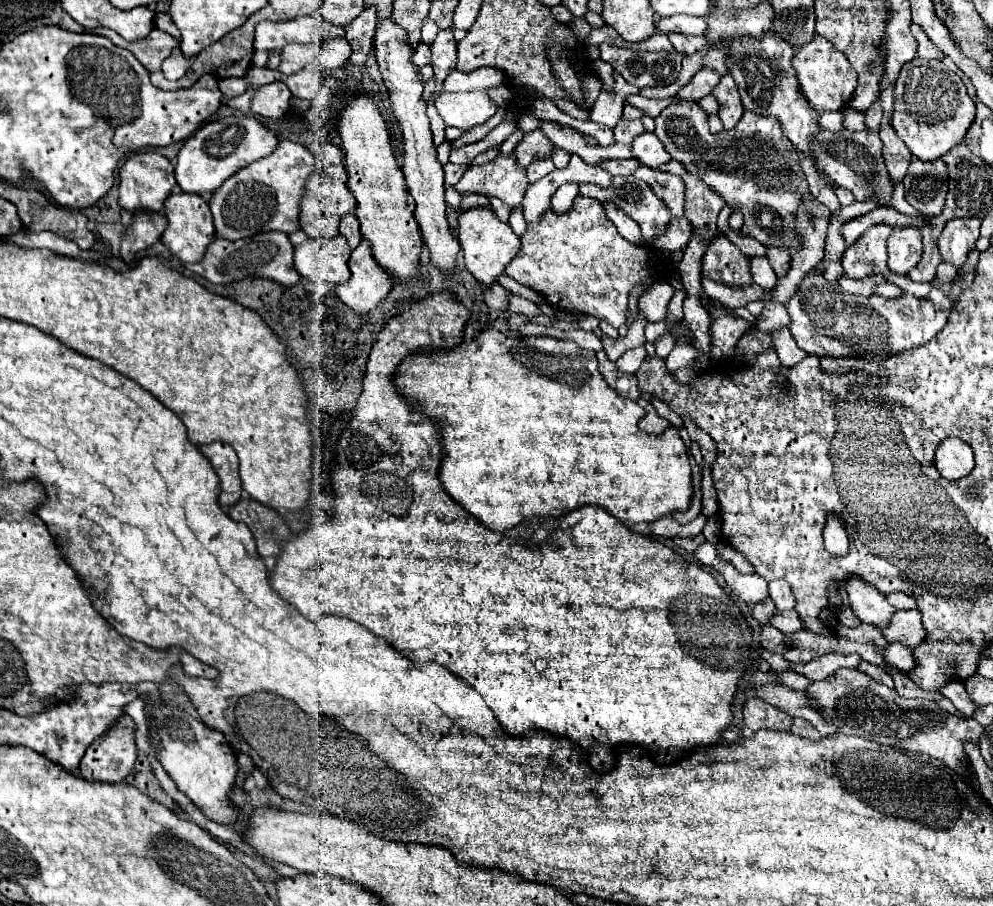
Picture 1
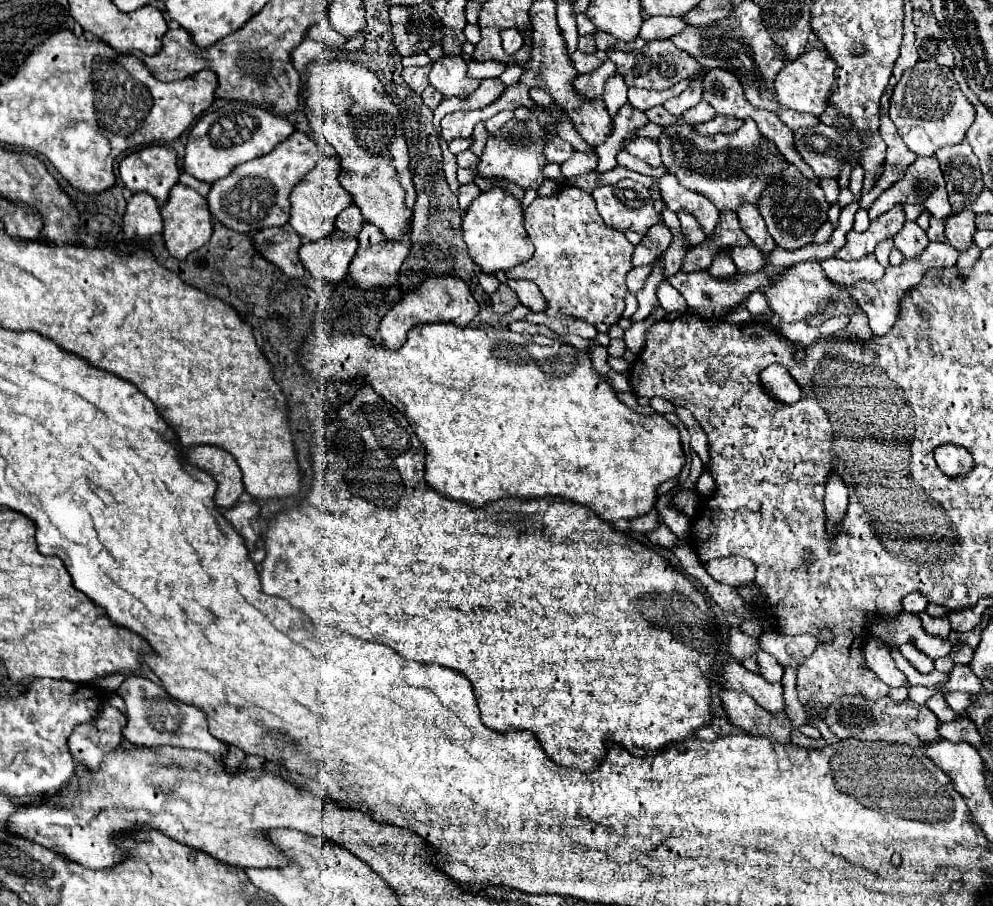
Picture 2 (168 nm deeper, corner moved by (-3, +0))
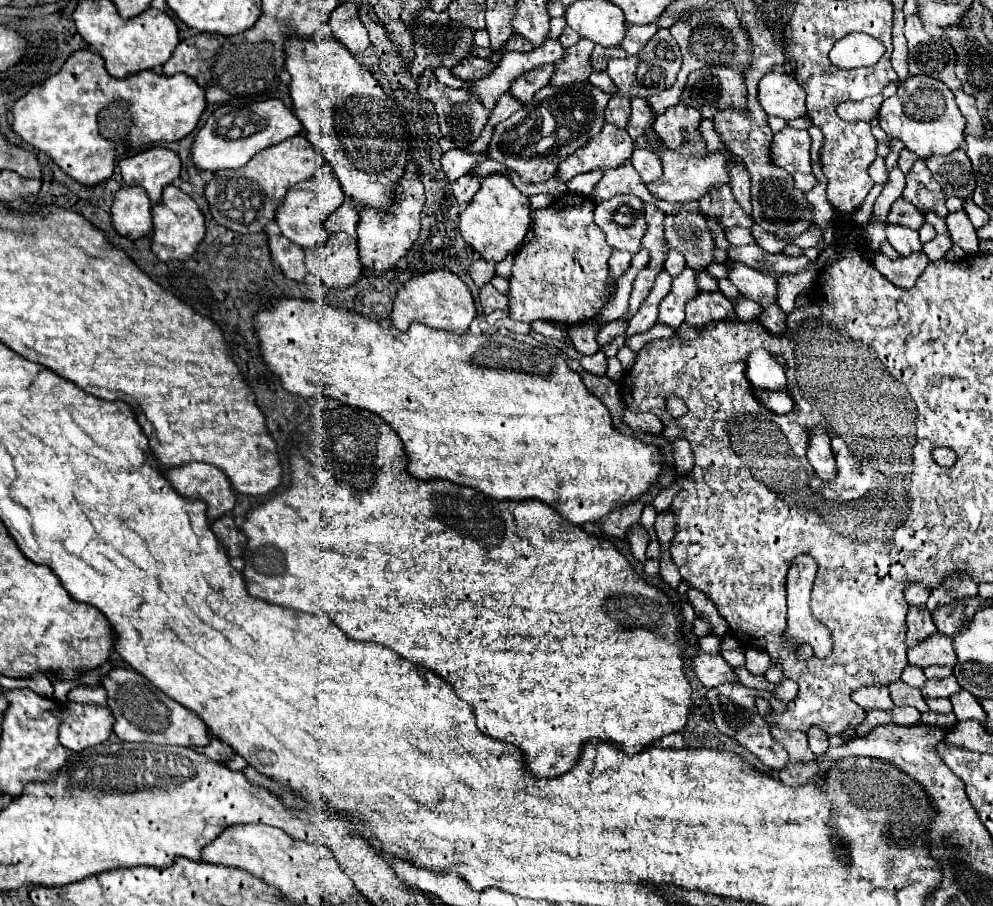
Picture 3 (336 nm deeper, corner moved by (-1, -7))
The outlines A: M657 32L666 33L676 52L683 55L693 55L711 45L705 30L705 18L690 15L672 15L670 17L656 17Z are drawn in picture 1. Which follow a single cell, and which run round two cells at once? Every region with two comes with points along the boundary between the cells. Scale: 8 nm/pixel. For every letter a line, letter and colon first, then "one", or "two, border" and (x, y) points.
A: two, border (667, 34), (673, 31), (683, 34), (704, 34)

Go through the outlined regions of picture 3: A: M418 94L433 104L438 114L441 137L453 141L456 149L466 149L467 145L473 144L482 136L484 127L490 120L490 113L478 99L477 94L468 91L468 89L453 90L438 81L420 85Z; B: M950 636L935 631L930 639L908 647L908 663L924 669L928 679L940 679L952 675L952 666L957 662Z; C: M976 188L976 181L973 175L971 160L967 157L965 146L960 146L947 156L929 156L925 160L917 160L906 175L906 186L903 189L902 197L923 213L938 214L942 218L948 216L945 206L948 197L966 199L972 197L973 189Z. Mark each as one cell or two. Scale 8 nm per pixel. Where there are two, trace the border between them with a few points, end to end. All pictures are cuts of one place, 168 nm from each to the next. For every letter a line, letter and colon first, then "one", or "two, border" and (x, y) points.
A: one
B: two, border (951, 667), (949, 665), (932, 664), (924, 669)
C: two, border (924, 160), (925, 167), (947, 197)

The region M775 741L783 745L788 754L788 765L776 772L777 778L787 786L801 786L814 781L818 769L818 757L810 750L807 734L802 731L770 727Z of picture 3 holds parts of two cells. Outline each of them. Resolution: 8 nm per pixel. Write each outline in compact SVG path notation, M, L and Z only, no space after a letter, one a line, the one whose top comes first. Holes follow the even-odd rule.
M779 726L770 727L770 734L775 741L783 745L788 754L788 765L813 763L818 759L810 750L807 734L802 731L784 730Z
M818 761L805 764L790 764L776 772L777 778L787 786L801 786L814 781Z

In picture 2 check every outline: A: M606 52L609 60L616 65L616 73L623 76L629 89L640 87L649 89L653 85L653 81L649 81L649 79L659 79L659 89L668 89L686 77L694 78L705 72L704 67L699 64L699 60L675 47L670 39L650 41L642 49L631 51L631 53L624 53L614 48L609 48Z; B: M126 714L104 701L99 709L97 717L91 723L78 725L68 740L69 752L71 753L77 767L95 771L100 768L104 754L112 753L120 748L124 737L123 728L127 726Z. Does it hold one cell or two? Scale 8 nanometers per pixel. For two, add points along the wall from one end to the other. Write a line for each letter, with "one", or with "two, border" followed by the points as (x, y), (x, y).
A: one
B: one

